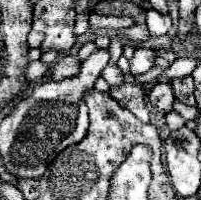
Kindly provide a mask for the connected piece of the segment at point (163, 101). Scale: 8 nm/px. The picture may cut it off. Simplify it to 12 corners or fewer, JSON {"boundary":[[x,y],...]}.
{"boundary":[[158,83],[148,93],[150,103],[168,115],[172,111],[172,89]]}

